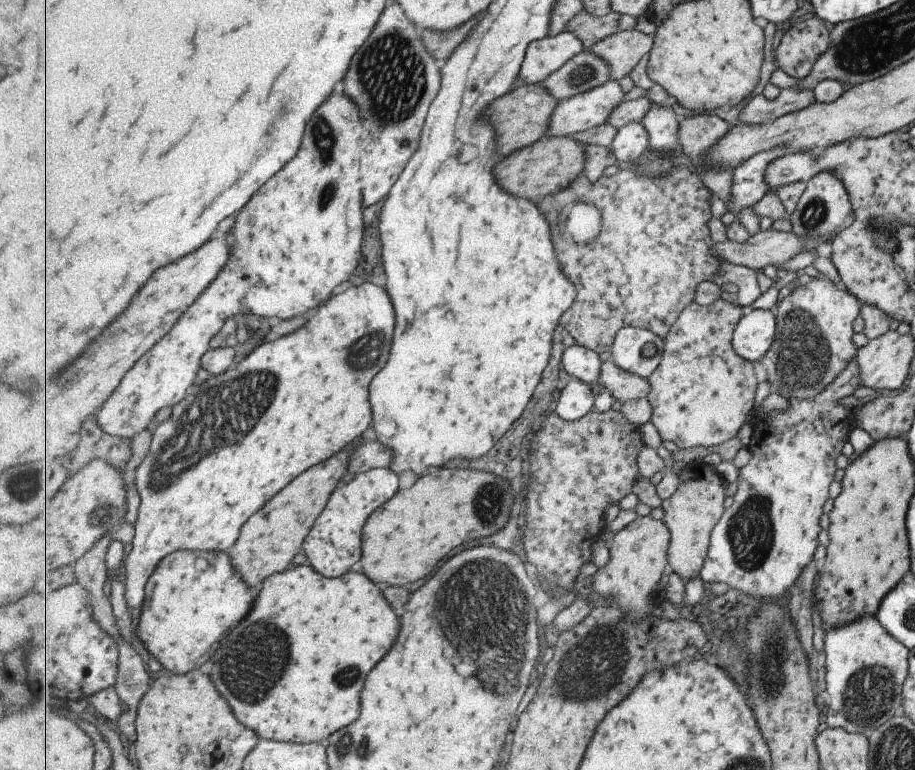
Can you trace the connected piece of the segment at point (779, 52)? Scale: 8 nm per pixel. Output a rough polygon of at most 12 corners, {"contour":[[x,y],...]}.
{"contour":[[813,15],[784,34],[775,60],[806,78],[829,48],[830,31]]}

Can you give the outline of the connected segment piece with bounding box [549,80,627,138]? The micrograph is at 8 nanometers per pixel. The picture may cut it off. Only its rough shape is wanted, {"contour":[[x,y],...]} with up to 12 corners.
{"contour":[[609,80],[561,99],[549,135],[567,138],[607,124],[624,103]]}

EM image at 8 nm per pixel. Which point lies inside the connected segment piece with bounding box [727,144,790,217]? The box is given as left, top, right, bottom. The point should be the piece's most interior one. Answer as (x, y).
(749, 187)

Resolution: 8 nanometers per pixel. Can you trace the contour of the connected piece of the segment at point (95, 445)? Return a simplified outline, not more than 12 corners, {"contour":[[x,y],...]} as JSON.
{"contour":[[98,413],[83,422],[77,448],[59,458],[73,478],[94,460],[122,471],[131,438],[101,430]]}

